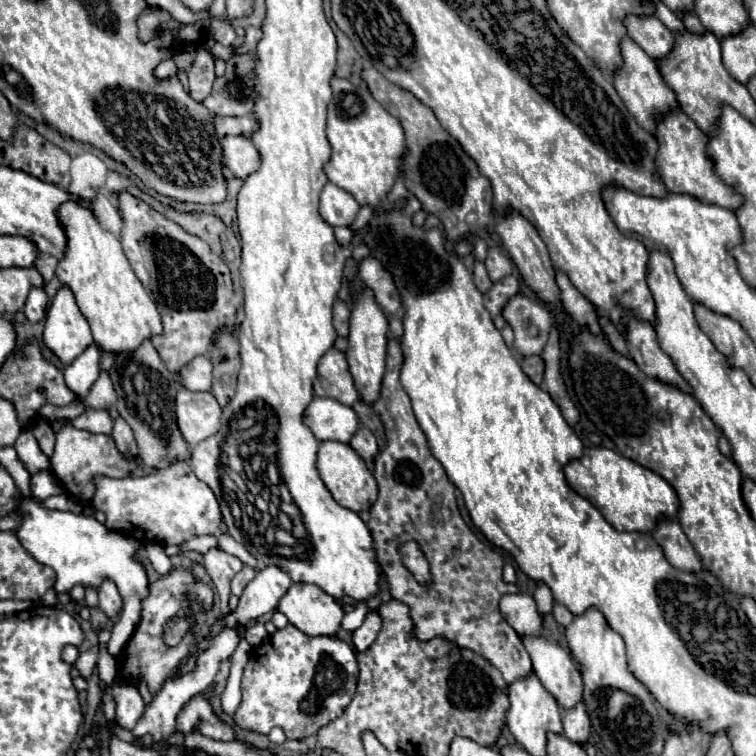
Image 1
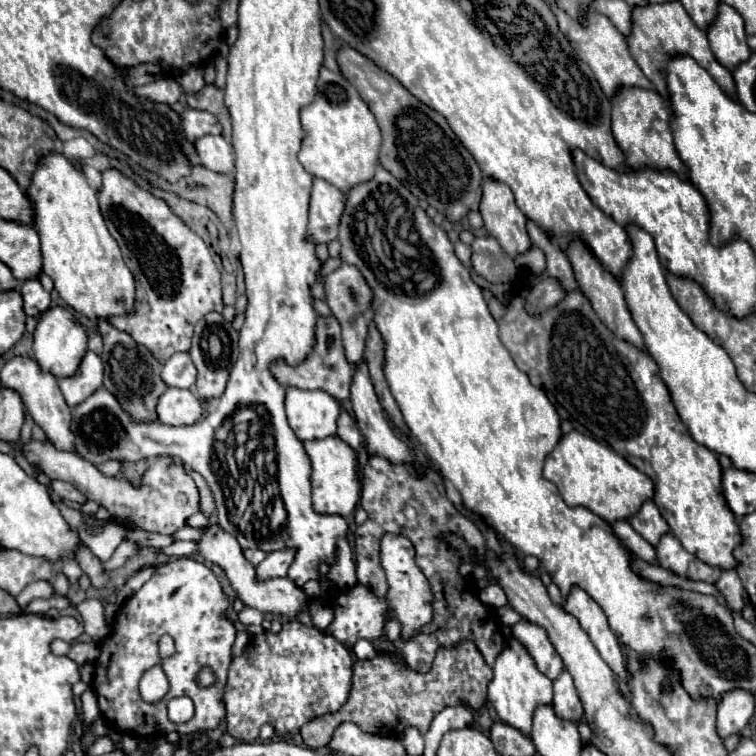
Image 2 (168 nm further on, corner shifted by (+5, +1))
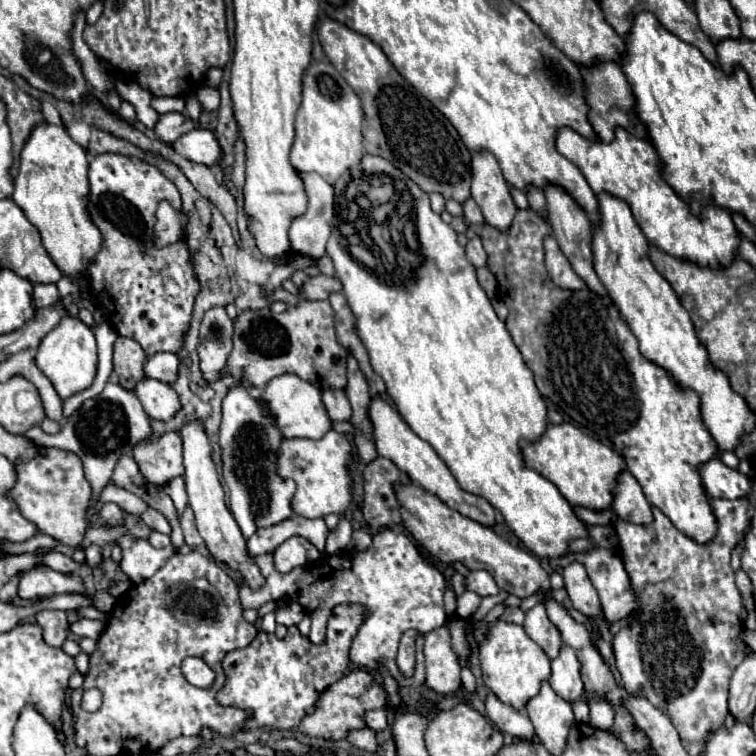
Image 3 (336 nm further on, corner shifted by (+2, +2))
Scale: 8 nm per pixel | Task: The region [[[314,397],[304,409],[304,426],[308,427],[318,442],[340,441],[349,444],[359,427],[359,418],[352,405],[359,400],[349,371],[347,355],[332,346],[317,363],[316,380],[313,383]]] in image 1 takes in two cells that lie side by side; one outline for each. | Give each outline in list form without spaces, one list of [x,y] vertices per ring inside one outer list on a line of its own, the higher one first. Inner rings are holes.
[[[332,346],[317,363],[314,395],[336,399],[352,406],[359,400],[357,390],[349,371],[347,355]]]
[[[314,395],[304,409],[303,421],[318,442],[340,441],[349,444],[360,425],[356,415],[352,406]]]

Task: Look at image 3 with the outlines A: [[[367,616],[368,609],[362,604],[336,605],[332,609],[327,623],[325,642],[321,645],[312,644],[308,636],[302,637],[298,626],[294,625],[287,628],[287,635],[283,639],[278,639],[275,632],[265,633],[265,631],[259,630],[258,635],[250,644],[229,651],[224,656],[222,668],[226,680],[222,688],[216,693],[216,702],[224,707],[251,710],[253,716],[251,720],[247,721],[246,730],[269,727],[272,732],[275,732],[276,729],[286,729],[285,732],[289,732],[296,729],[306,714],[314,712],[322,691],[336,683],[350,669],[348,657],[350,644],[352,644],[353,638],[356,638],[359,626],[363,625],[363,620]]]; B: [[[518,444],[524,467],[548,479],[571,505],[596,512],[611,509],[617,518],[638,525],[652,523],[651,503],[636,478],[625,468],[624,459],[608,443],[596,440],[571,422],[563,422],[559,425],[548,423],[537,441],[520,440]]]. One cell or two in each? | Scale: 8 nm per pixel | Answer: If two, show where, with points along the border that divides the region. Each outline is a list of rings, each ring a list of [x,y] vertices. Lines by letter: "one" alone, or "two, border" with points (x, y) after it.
A: one
B: two, border (624, 467), (615, 477), (615, 482), (611, 489), (610, 508)

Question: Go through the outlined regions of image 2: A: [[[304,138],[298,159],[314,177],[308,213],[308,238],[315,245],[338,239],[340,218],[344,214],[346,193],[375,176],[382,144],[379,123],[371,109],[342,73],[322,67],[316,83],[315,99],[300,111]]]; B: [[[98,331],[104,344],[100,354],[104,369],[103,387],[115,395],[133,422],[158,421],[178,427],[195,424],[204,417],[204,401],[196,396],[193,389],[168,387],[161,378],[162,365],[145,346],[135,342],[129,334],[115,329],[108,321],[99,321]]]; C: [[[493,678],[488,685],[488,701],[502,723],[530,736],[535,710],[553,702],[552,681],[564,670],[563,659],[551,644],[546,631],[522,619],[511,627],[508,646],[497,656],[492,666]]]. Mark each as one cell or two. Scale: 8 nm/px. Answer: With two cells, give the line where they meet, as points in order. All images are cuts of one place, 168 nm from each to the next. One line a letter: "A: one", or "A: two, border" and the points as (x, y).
A: two, border (314, 177), (325, 179), (345, 193)
B: two, border (168, 387), (156, 402), (155, 412), (158, 420)
C: two, border (510, 637), (512, 636), (522, 645), (534, 662), (534, 665), (551, 681)

